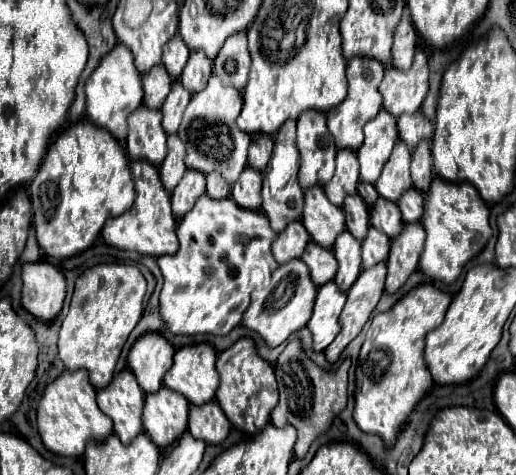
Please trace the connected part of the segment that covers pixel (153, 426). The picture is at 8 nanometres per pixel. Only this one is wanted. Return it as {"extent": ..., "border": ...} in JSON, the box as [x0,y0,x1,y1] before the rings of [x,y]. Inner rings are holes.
{"extent":[143,387,189,447],"border":[[[161,387],[161,391],[145,397],[143,427],[157,447],[171,445],[187,429],[189,403],[177,391]]]}

